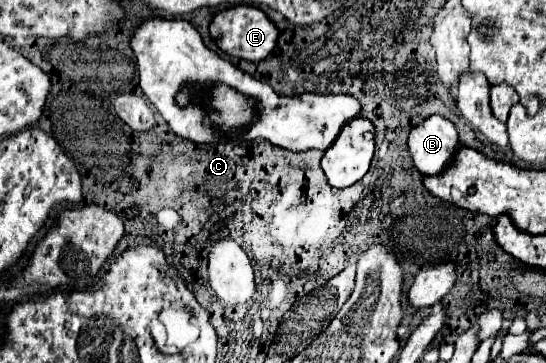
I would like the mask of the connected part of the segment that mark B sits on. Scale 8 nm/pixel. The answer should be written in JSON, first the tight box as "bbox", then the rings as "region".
{"bbox":[407,114,459,176],"region":[[[433,114],[415,126],[409,132],[407,144],[415,168],[427,176],[443,172],[459,148],[455,126],[439,114]]]}

